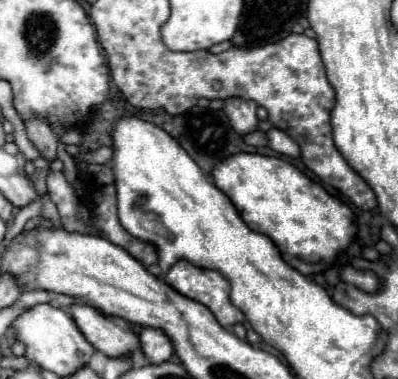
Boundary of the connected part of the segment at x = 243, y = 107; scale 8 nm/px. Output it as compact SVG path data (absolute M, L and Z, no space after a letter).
M227 98L223 112L229 118L231 128L237 134L249 134L253 130L257 130L257 104L253 100L243 100L243 98Z

